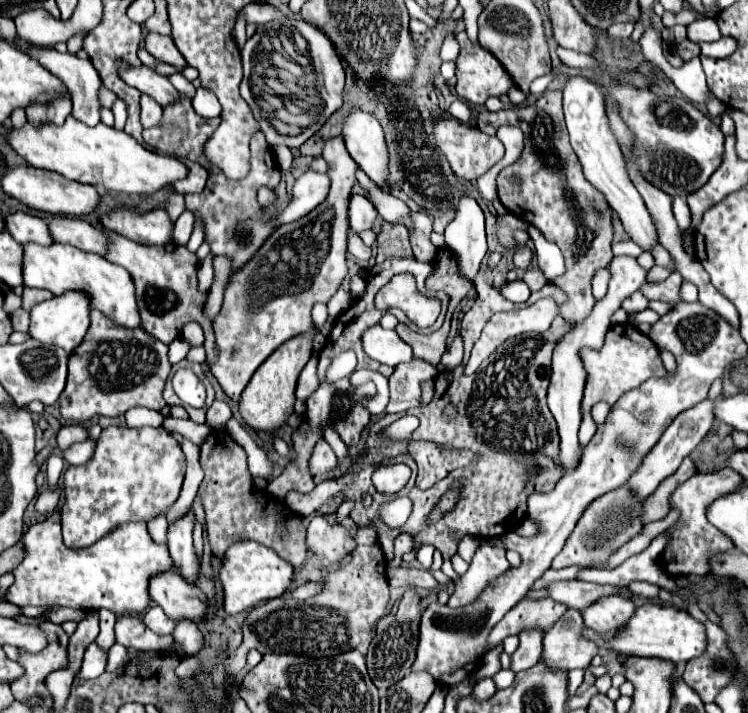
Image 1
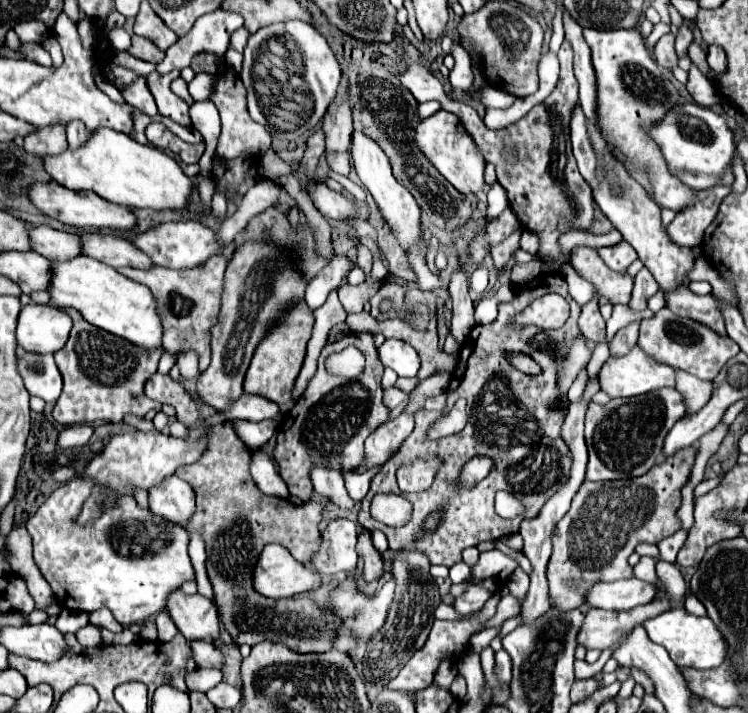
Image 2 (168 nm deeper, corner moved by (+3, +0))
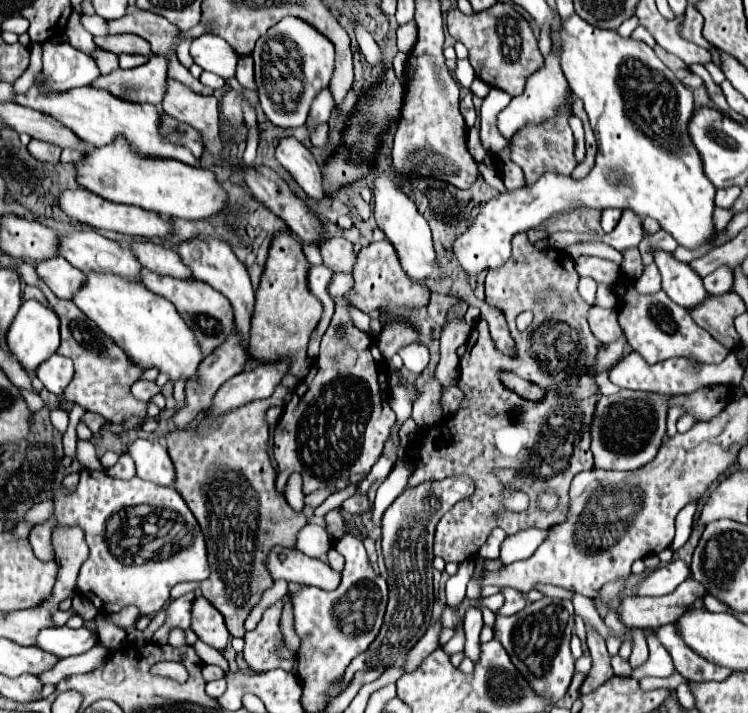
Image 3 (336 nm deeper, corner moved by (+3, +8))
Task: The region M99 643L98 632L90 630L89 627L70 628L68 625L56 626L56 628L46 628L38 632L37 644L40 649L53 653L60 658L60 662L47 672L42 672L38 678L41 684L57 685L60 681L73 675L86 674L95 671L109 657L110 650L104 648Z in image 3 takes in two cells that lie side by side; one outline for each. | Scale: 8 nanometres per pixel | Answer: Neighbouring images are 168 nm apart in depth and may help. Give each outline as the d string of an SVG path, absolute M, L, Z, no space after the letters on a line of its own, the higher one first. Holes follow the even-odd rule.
M68 625L46 628L38 632L37 644L40 649L53 653L58 658L86 653L99 643L98 632L89 627L70 628Z
M97 645L81 653L81 655L60 658L60 662L47 672L42 672L38 678L41 684L57 685L60 681L73 675L86 674L95 671L109 657L110 650Z

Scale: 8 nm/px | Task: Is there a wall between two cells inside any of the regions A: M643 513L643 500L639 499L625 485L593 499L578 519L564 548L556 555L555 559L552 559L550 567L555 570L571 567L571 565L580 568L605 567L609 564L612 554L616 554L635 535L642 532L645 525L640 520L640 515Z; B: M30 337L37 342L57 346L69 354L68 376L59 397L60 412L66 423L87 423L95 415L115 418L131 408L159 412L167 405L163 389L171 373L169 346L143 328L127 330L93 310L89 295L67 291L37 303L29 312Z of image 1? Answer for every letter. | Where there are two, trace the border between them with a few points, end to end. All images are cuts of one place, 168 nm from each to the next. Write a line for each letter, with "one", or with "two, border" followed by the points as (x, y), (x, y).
A: one
B: two, border (92, 309), (88, 313), (89, 324), (87, 331), (70, 354)

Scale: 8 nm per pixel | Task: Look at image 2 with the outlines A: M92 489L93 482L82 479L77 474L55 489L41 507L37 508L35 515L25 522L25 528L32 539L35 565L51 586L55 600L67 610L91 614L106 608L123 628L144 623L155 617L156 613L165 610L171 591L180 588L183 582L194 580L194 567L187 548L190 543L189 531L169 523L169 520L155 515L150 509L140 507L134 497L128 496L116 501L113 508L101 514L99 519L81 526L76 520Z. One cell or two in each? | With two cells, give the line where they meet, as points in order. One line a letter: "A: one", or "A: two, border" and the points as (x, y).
A: one

